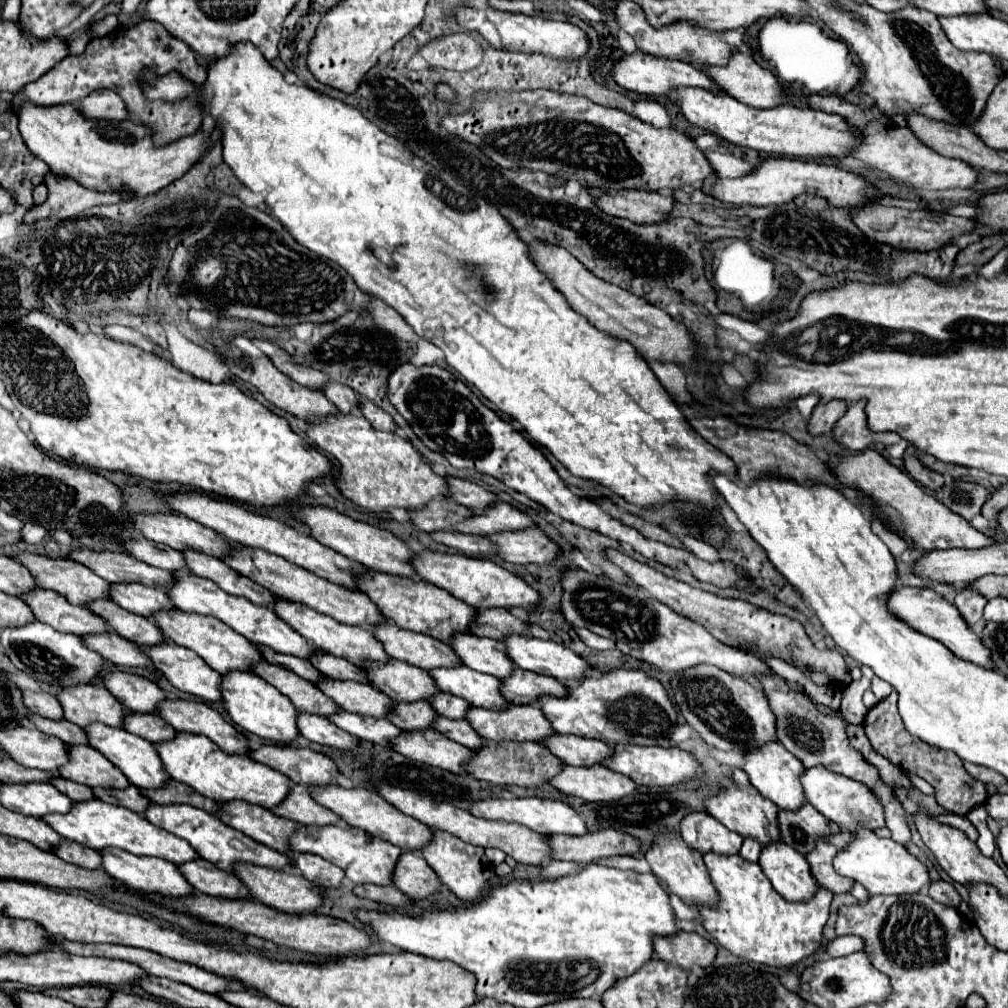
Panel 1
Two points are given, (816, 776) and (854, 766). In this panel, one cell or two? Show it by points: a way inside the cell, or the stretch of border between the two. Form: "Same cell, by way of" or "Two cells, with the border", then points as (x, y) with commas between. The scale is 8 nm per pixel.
Two cells, with the border (806, 768), (823, 766), (835, 773), (846, 775), (849, 779), (860, 781), (863, 785), (866, 785), (883, 806), (886, 826)

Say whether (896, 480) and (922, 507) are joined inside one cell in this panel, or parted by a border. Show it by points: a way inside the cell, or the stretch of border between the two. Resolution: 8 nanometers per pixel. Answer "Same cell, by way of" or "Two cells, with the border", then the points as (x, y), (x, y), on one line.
Same cell, by way of (908, 489)

